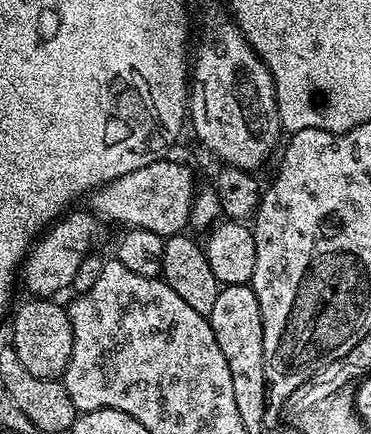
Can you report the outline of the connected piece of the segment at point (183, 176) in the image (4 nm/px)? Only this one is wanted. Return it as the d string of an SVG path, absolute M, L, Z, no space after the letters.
M161 159L130 175L122 175L91 194L91 212L103 222L117 221L120 227L154 231L154 235L175 237L188 229L188 216L192 200L196 198L198 182L180 161Z

